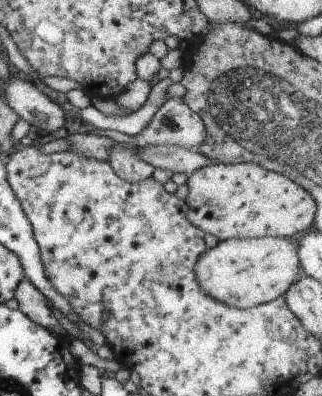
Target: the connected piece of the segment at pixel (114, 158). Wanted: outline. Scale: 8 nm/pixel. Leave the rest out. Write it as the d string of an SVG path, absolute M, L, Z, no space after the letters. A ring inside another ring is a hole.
M128 143L114 144L110 148L110 164L113 172L116 173L122 180L132 184L140 184L147 178L152 177L154 167L138 158L134 145Z

